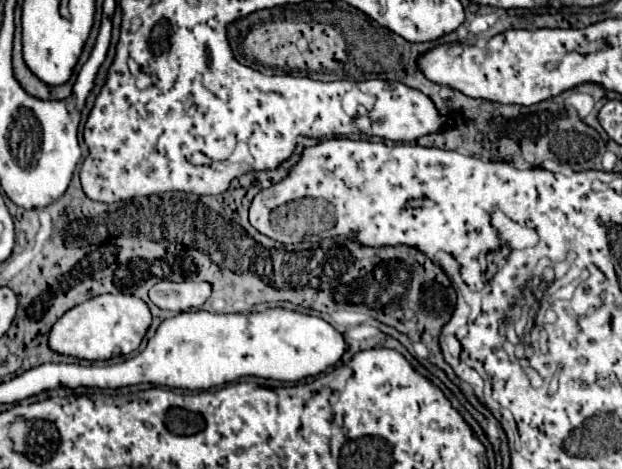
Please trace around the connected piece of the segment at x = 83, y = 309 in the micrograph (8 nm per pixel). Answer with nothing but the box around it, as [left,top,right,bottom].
[49,294,151,362]

